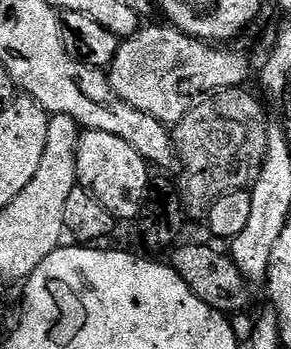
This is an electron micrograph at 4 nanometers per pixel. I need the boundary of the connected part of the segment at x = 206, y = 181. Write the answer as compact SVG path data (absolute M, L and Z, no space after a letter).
M234 88L231 90L218 90L216 94L210 94L202 97L200 101L189 107L187 116L183 116L183 120L179 120L171 130L173 136L173 145L177 148L177 156L179 159L179 170L181 178L179 177L179 189L181 192L181 199L185 201L185 213L190 219L197 218L197 220L204 219L205 215L209 213L211 204L215 204L215 200L219 200L219 196L223 196L232 190L249 190L259 180L259 172L263 168L263 160L267 156L267 136L269 135L269 128L271 125L270 119L265 119L265 110L257 103L257 98L253 94L248 94L248 89Z

